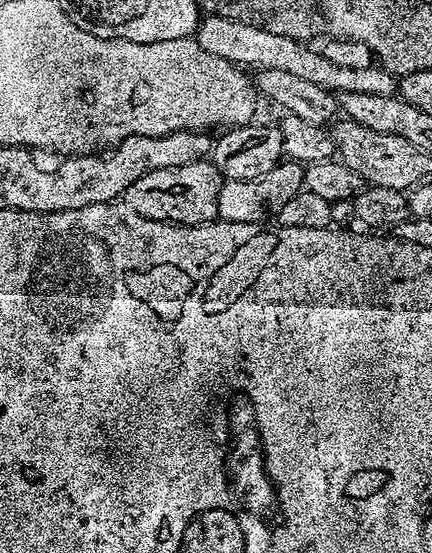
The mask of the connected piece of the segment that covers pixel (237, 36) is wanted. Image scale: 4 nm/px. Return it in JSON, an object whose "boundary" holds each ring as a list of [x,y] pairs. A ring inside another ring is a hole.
{"boundary":[[[205,16],[198,23],[195,29],[195,43],[197,47],[215,58],[223,58],[227,62],[244,66],[246,69],[287,70],[287,74],[295,74],[306,82],[315,82],[315,86],[323,86],[328,92],[334,94],[350,92],[351,94],[391,96],[399,88],[398,77],[376,62],[357,68],[338,66],[321,56],[316,47],[308,48],[310,46],[308,43],[283,38],[283,34],[271,34],[255,26],[243,26],[239,22],[231,22],[227,18],[218,16]]]}

